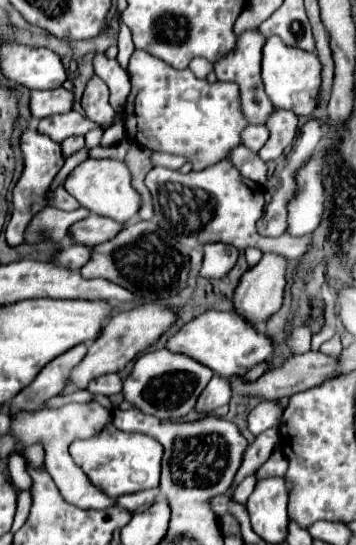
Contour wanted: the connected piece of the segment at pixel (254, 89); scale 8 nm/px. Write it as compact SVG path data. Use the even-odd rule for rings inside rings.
M248 29L242 35L238 35L236 47L228 55L224 55L220 61L214 63L214 71L216 71L216 77L220 81L236 81L240 85L242 111L252 125L264 125L266 117L274 111L268 95L264 93L264 85L262 85L262 79L260 79L260 59L262 59L264 41L266 41L266 37L258 29Z

